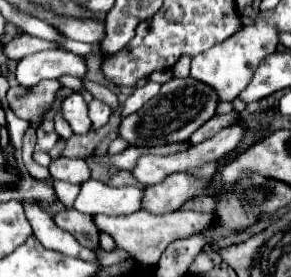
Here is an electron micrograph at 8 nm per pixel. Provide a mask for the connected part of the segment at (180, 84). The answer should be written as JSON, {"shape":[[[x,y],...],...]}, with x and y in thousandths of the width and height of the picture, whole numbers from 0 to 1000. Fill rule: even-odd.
{"shape":[[[663,278],[588,285],[553,307],[553,336],[526,350],[498,386],[485,386],[471,408],[423,422],[409,451],[409,495],[457,531],[643,509],[698,444],[711,444],[739,415],[739,386],[746,336],[718,307],[698,307]]]}

